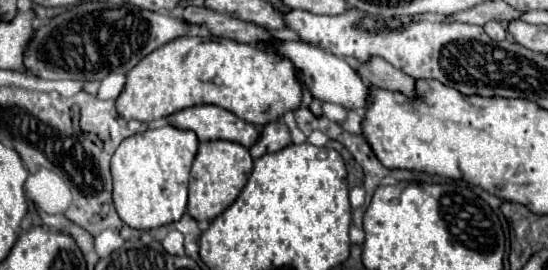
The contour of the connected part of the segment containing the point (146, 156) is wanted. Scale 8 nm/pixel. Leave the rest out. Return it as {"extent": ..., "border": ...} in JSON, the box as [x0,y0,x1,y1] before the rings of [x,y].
{"extent":[110,125,198,229],"border":[[[172,125],[148,129],[120,143],[112,155],[110,171],[114,181],[114,205],[120,219],[134,229],[156,229],[176,223],[188,201],[188,175],[198,151],[198,137]]]}

